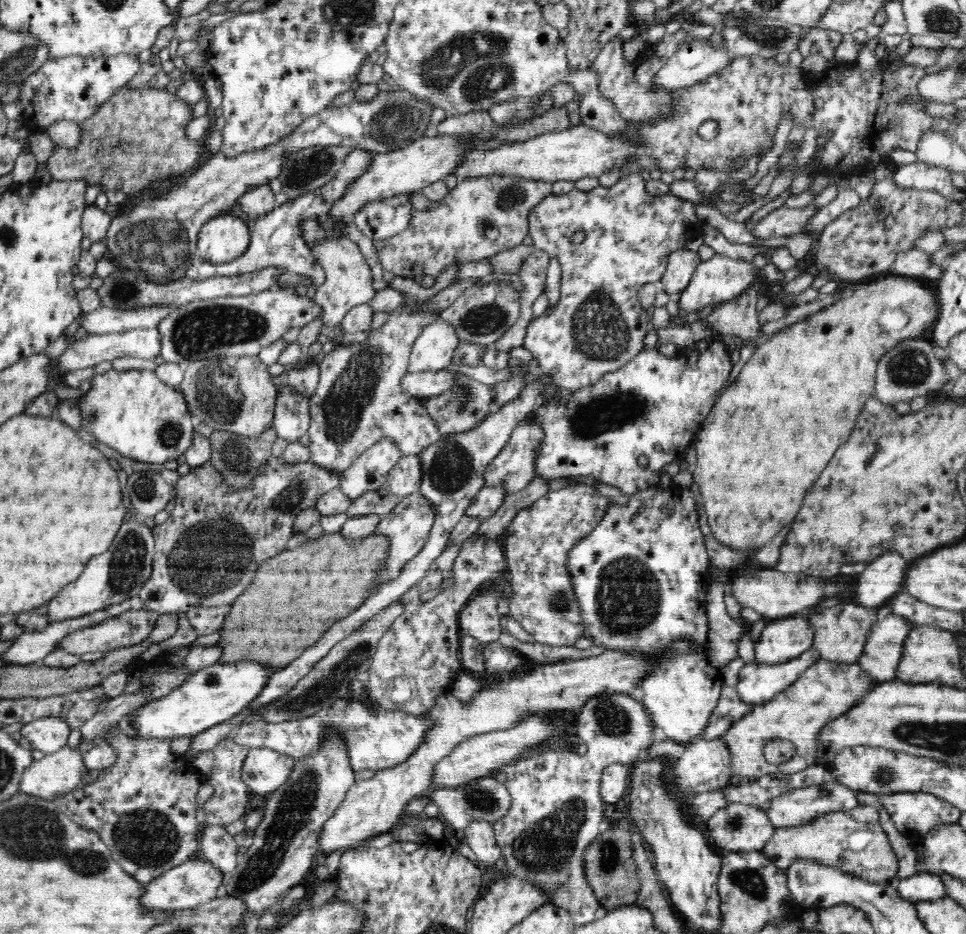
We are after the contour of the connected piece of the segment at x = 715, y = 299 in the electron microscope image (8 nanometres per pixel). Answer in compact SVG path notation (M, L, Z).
M716 253L711 259L701 261L696 267L690 282L680 292L679 309L690 314L696 314L695 312L701 311L706 305L718 306L726 301L731 301L740 296L758 279L758 273L752 262L734 260L724 254Z

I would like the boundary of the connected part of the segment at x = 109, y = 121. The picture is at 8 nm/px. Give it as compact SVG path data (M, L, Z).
M146 86L136 90L120 88L92 117L82 122L82 136L76 148L62 148L56 145L55 151L46 162L51 178L60 181L84 179L88 186L101 184L102 192L120 190L134 198L154 184L177 181L186 175L192 175L206 160L202 140L197 142L185 135L184 128L192 119L192 106L180 101L176 92L158 91Z

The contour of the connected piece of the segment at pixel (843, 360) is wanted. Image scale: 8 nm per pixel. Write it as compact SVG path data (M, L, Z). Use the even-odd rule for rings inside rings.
M888 274L873 283L856 284L841 299L834 300L821 311L774 333L756 347L751 358L744 364L733 381L734 384L725 389L716 400L716 404L712 406L712 410L708 412L704 423L701 424L701 431L697 433L696 464L691 469L694 479L693 486L700 492L701 504L705 508L711 535L718 539L720 544L734 550L757 550L769 543L784 526L795 519L794 516L798 514L802 500L808 494L810 486L820 476L820 472L826 468L826 464L830 462L838 446L846 442L848 436L851 436L850 432L855 428L856 418L864 403L867 398L875 394L875 374L880 357L902 341L928 337L930 329L938 318L938 312L939 304L934 287L925 286L922 279Z

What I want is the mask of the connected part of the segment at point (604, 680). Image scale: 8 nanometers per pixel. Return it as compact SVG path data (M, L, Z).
M606 649L598 656L534 665L513 678L491 681L466 705L460 703L452 692L450 695L441 695L438 703L422 714L430 717L432 726L426 732L418 750L410 755L406 762L376 771L370 779L358 779L350 787L341 805L319 832L316 858L323 861L325 856L335 850L345 852L360 847L368 838L390 832L412 799L432 794L434 765L466 738L486 732L508 730L528 715L545 715L557 710L579 710L590 698L608 696L610 693L627 694L642 704L640 682L648 676L648 672L652 672L652 668L654 659L644 653L640 655L638 651Z

